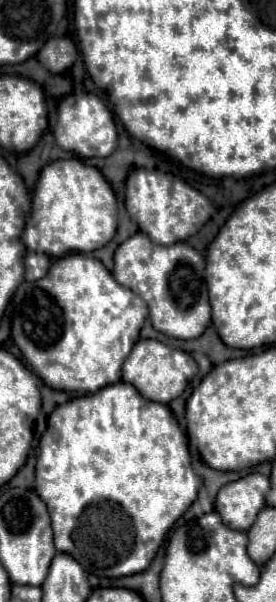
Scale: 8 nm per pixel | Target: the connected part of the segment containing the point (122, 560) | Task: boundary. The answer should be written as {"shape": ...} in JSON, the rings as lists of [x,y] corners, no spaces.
{"shape":[[[125,381],[107,385],[107,387],[99,389],[95,395],[83,395],[83,397],[71,399],[63,405],[55,407],[55,411],[49,415],[49,427],[41,441],[41,453],[39,453],[37,465],[35,465],[35,489],[49,509],[57,551],[71,555],[73,559],[77,559],[83,565],[85,571],[99,575],[99,577],[123,577],[123,575],[133,575],[133,573],[145,571],[149,567],[149,563],[153,561],[157,549],[166,542],[173,523],[197,499],[199,483],[201,483],[201,479],[193,473],[188,439],[177,423],[177,419],[173,417],[171,409],[167,405],[147,401],[145,397],[139,395],[139,391],[133,385],[127,385]]]}

